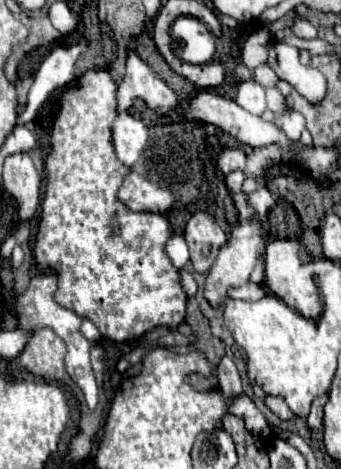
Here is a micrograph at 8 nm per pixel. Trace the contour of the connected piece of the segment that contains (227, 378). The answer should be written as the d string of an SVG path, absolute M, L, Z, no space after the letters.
M223 357L221 363L217 365L217 379L219 379L219 391L227 399L235 399L237 395L241 395L241 377L235 363L229 357Z

